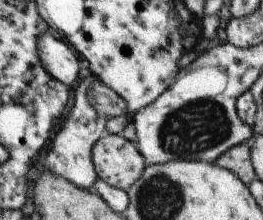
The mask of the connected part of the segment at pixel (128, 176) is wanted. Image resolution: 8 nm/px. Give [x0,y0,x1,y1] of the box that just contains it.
[92,134,147,192]

